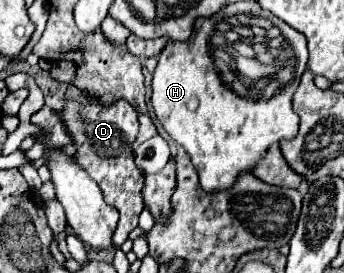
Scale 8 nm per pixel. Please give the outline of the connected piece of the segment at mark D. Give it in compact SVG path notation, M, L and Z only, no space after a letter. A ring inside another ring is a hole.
M70 101L66 103L66 109L60 113L60 117L78 149L76 161L100 185L104 193L104 201L114 209L118 209L120 213L118 227L112 235L114 247L120 247L128 239L128 233L134 227L138 227L138 215L144 209L144 201L140 195L144 187L144 175L136 167L132 159L132 149L130 149L132 147L130 143L136 139L136 133L138 133L136 111L128 105L128 101L116 101L108 107L100 103L90 103L90 101L84 101L84 103Z

